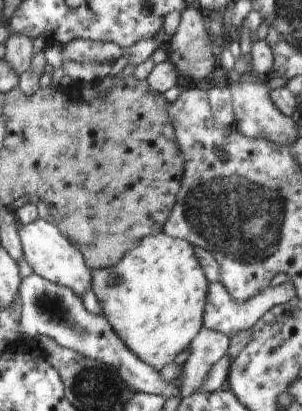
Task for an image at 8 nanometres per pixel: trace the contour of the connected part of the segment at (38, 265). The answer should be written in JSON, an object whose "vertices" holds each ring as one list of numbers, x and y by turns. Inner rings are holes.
{"vertices":[[36,218,27,224,18,223,17,230,24,258,34,273,71,289,78,297,81,297,83,291,91,289,91,269,86,265,85,257,62,235,56,225,45,221,44,218]]}

